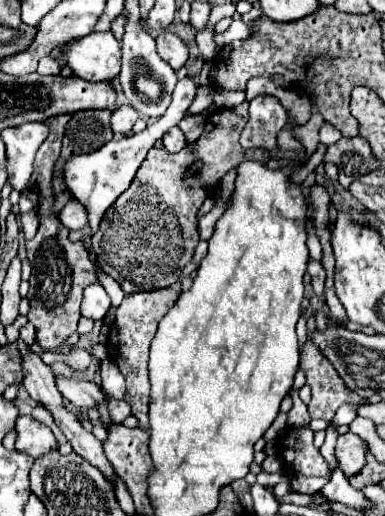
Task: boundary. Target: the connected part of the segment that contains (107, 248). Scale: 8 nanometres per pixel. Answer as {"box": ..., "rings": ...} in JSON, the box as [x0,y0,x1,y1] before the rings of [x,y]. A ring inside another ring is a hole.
{"box":[92,103,270,293],"rings":[[[248,103],[234,109],[218,109],[206,121],[206,129],[196,141],[194,153],[186,147],[180,153],[168,153],[166,149],[150,149],[146,161],[142,161],[130,189],[114,201],[104,213],[98,233],[92,235],[92,249],[98,257],[98,265],[104,273],[114,277],[124,293],[154,291],[176,283],[180,271],[190,263],[198,245],[196,211],[204,199],[218,187],[226,171],[234,169],[246,159],[270,159],[268,153],[242,149],[238,143],[240,131],[248,121]],[[194,161],[202,161],[200,173],[182,177]]]}

